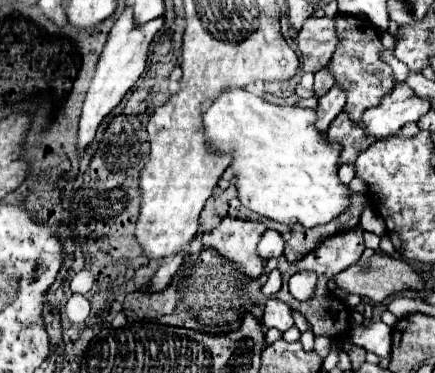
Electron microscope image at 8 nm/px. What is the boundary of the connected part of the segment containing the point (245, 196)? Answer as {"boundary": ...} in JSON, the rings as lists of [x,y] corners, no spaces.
{"boundary":[[[224,88],[204,114],[204,138],[212,152],[232,158],[238,200],[248,210],[284,224],[300,222],[304,228],[326,224],[348,208],[348,186],[338,180],[340,144],[332,144],[314,126],[316,112],[298,106],[276,106],[244,88]]]}

